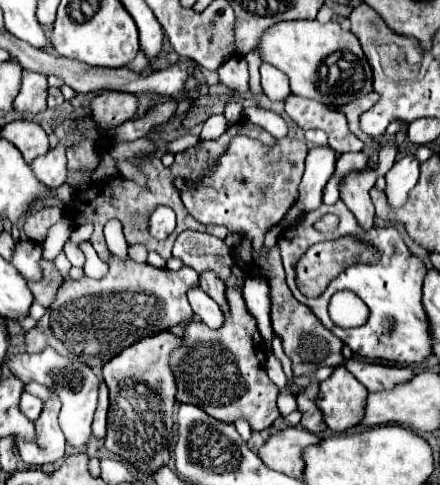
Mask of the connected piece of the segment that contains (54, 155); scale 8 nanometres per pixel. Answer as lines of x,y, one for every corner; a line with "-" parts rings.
75,133
75,135
67,135
55,149
47,151
45,155
37,157
33,163
31,163
31,169
35,173
35,177
49,185
49,187
59,187
65,183
67,179
67,169
65,169
65,149
71,145
71,143
79,143
81,141
81,133

